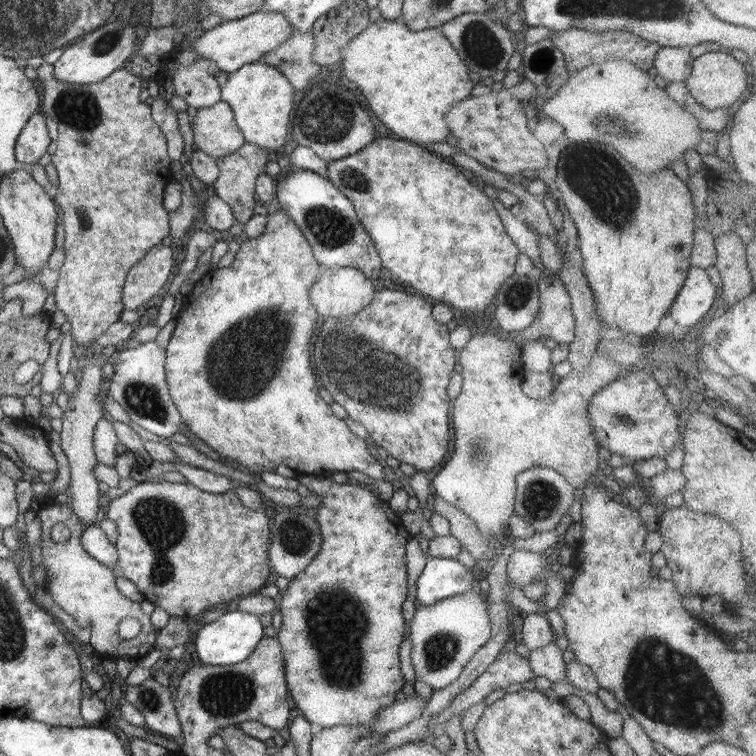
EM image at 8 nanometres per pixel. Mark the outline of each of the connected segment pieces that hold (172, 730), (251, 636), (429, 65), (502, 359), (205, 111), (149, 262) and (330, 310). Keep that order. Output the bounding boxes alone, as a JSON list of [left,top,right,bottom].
[[124,677,181,739],[194,611,263,665],[340,18,474,146],[431,333,620,541],[191,102,244,158],[121,246,175,310],[309,267,375,318]]

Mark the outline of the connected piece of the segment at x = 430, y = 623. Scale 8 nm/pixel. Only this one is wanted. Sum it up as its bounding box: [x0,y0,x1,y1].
[407,583,490,690]

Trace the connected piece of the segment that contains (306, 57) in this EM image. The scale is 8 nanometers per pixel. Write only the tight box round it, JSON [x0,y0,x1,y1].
[257,28,320,92]

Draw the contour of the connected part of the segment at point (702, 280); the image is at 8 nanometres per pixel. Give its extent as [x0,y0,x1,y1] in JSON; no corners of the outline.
[668,266,719,328]

